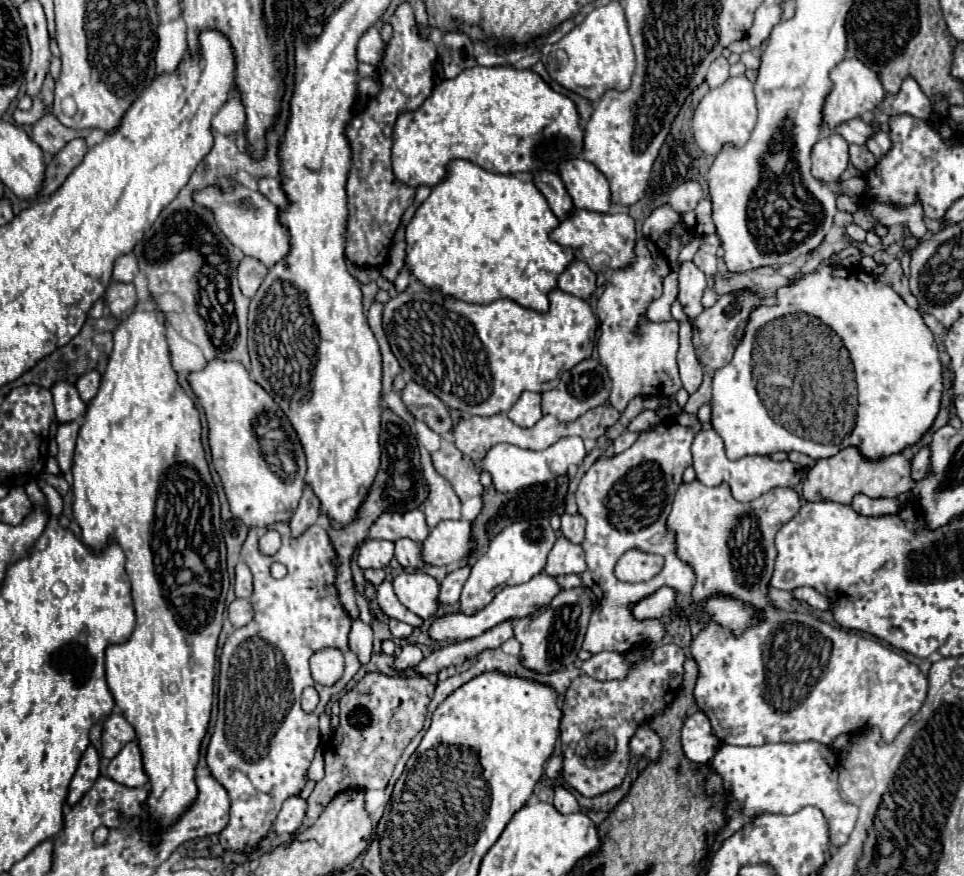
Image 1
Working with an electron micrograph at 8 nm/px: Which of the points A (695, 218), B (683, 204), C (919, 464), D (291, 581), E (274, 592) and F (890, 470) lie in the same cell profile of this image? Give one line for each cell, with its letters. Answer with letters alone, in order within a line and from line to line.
A
B
C
D E
F

